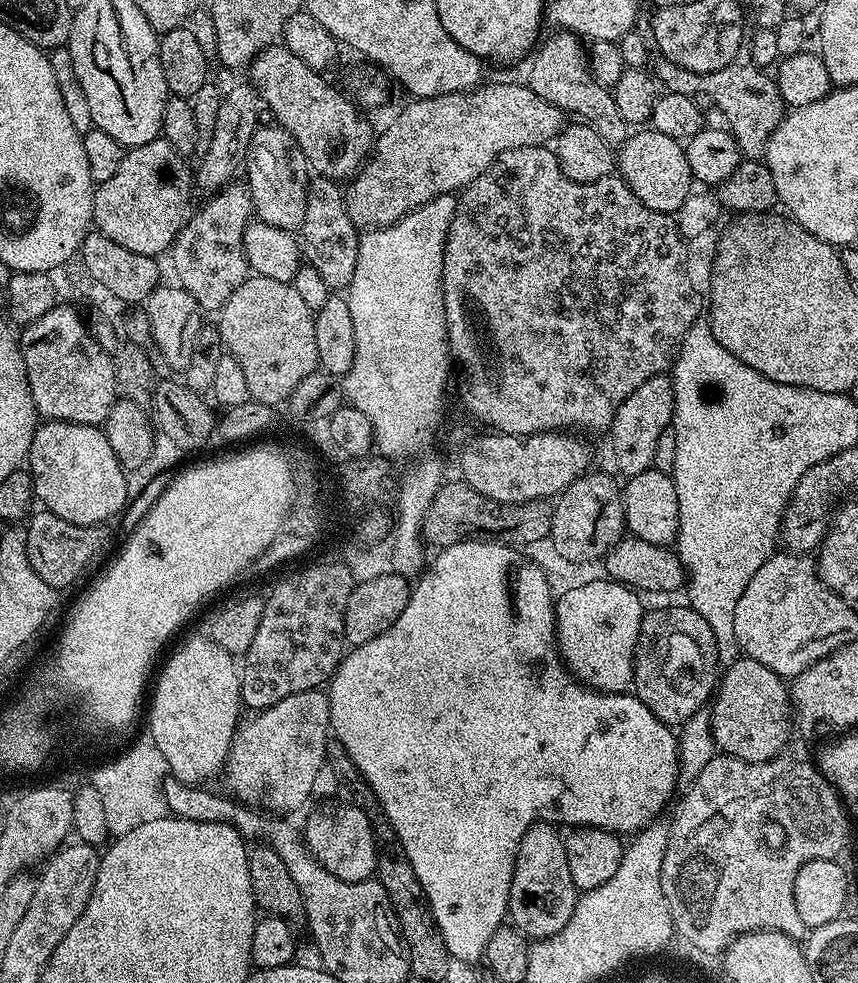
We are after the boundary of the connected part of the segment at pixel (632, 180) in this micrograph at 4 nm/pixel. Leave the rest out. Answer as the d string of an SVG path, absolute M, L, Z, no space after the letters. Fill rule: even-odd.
M651 130L633 131L618 149L618 175L630 186L638 202L650 206L650 210L675 214L682 202L686 202L686 198L694 192L694 181L690 174L690 162L686 162L684 144Z

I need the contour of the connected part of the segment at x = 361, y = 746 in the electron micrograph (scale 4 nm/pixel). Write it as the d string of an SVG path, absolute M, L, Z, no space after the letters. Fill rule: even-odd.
M473 538L466 542L458 542L449 548L439 549L431 557L428 567L424 569L423 576L415 581L412 593L410 594L410 602L406 602L406 610L402 610L402 614L398 614L398 622L394 622L394 626L390 626L390 630L382 630L382 634L378 634L378 638L370 638L370 642L358 644L347 662L349 662L349 665L342 669L342 675L338 678L338 689L333 691L333 698L329 704L330 714L332 715L331 731L334 733L335 739L340 741L340 745L348 751L348 759L351 763L355 764L356 771L362 777L363 783L369 784L372 787L372 792L376 795L377 805L382 809L382 816L384 812L385 817L383 816L383 819L388 827L394 830L394 834L398 834L398 838L402 842L402 850L406 850L406 858L410 862L410 866L414 866L414 874L418 874L418 882L422 882L422 890L430 902L432 913L436 919L436 925L446 942L448 955L452 957L453 961L460 961L472 966L476 964L475 960L480 962L485 959L487 943L490 942L490 938L494 938L495 932L502 927L508 916L510 882L514 878L514 862L518 858L518 846L526 832L530 830L532 824L537 822L557 826L572 824L568 826L587 826L590 828L601 828L607 832L617 834L625 834L624 832L635 834L653 823L659 817L656 815L668 803L671 805L674 797L677 795L676 788L678 789L680 784L680 741L677 733L660 721L651 712L649 706L644 705L640 701L637 695L629 694L628 692L598 692L596 689L590 688L587 684L577 680L568 671L564 661L560 658L560 649L556 642L556 600L546 580L546 574L534 562L528 560L524 556L523 551L517 550L515 547L499 542L491 544L488 540Z

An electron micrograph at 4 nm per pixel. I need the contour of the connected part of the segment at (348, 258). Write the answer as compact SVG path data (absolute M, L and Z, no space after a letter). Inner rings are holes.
M313 175L308 181L306 214L302 226L298 229L298 239L307 267L318 270L318 275L326 281L329 290L347 289L348 283L354 278L354 266L358 262L360 238L361 233L348 213L348 202L341 185L335 180L327 180L325 176Z

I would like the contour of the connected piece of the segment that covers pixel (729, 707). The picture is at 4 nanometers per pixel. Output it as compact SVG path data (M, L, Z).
M744 656L723 669L711 705L712 733L717 749L742 762L761 764L773 760L789 747L791 738L791 698L785 677L770 666Z

